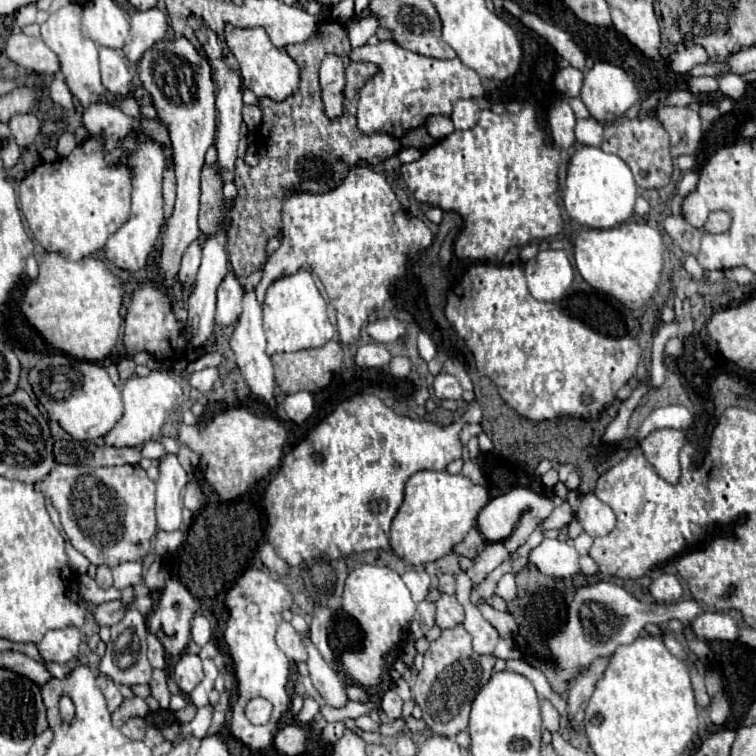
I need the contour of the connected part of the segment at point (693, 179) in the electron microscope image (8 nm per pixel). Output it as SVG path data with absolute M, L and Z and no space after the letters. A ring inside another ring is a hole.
M687 171L687 173L683 175L683 179L679 181L679 185L677 185L677 193L685 197L685 195L689 195L695 187L697 187L697 173L695 173L695 171Z

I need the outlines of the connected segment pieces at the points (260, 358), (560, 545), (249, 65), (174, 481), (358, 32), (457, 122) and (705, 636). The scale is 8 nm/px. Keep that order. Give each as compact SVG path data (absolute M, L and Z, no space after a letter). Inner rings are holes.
M245 293L243 297L243 313L235 325L233 337L229 341L231 353L235 357L235 363L239 365L247 385L255 395L259 395L267 405L275 405L275 379L273 379L273 365L269 355L265 353L265 335L261 327L261 305L257 305L255 293Z
M545 539L537 549L531 551L529 561L547 577L567 579L577 575L579 569L579 553L573 545L561 539Z
M225 25L223 29L223 43L225 47L235 55L239 63L239 71L243 77L243 85L251 89L257 97L269 97L273 101L285 101L289 95L293 95L299 87L299 67L297 63L285 53L285 49L279 49L271 43L265 29L239 29L233 25Z
M173 453L157 461L157 525L163 531L175 531L181 525L181 493L187 485L187 473Z
M367 15L367 17L351 17L347 23L345 23L345 29L349 33L349 39L351 39L351 45L353 47L361 47L367 43L367 39L371 35L375 35L379 27L379 19L377 15Z
M457 101L453 105L453 113L451 113L451 121L455 125L455 129L471 129L477 119L479 119L481 109L473 103L473 101Z
M703 611L689 623L689 629L695 633L697 639L703 639L703 641L737 641L739 639L737 621L717 611Z

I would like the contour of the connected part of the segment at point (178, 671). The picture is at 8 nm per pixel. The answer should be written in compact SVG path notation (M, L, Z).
M183 653L183 657L177 661L173 669L173 679L179 685L183 693L191 693L195 685L201 683L203 679L203 669L201 669L201 659L191 653Z

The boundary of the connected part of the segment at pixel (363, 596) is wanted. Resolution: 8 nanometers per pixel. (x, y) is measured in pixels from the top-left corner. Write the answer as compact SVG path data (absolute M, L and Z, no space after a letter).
M361 565L349 573L345 579L345 591L343 591L343 609L355 617L365 633L365 643L361 651L349 651L341 655L343 671L347 673L349 681L361 683L365 687L377 685L381 681L383 673L383 657L389 649L393 649L401 637L405 635L409 623L413 621L413 615L417 611L417 603L413 603L411 593L399 573L395 573L389 567L379 565Z

